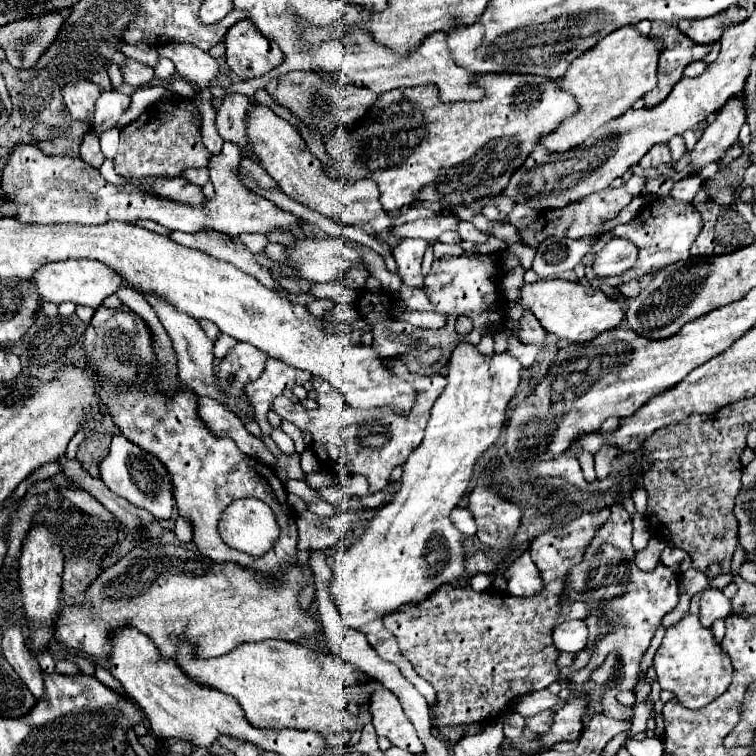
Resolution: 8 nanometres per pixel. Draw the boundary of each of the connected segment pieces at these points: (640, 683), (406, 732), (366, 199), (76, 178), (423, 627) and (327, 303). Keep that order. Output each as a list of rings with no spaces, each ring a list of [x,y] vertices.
[[[643,675],[641,679],[637,679],[637,685],[635,685],[633,693],[635,693],[635,703],[639,703],[639,701],[643,701],[643,699],[649,697],[649,693],[651,693],[651,683],[649,683],[647,675]]]
[[[373,681],[375,691],[371,693],[369,711],[373,715],[373,727],[377,735],[387,737],[393,745],[411,751],[411,753],[423,753],[423,743],[419,741],[413,723],[403,713],[403,707],[399,699],[379,681]]]
[[[251,103],[247,111],[247,143],[251,145],[253,153],[257,155],[259,163],[263,165],[265,171],[279,183],[281,191],[287,193],[291,199],[311,207],[313,211],[327,215],[329,219],[341,223],[341,225],[365,225],[371,223],[377,227],[377,233],[381,239],[385,239],[389,245],[397,245],[391,237],[391,217],[385,215],[381,209],[380,192],[373,179],[359,179],[349,183],[347,187],[341,185],[341,181],[333,181],[331,177],[325,175],[319,159],[311,155],[309,147],[305,145],[303,137],[297,133],[297,129],[277,117],[269,107],[261,103]]]
[[[225,141],[223,151],[213,155],[209,161],[211,183],[215,187],[215,199],[209,199],[203,207],[187,207],[169,199],[159,199],[151,195],[145,187],[137,183],[129,185],[111,185],[107,183],[99,169],[87,165],[83,159],[47,155],[35,145],[17,145],[9,153],[7,165],[3,169],[3,197],[5,201],[15,203],[17,215],[15,219],[21,223],[81,223],[81,225],[99,225],[107,221],[135,221],[135,219],[151,219],[167,229],[177,229],[185,233],[197,233],[205,227],[217,229],[227,235],[241,233],[285,233],[291,227],[303,227],[303,221],[279,209],[269,199],[249,191],[241,185],[237,167],[241,161],[243,149],[237,143]]]
[[[601,509],[595,513],[583,513],[581,517],[573,519],[569,525],[559,529],[549,529],[535,537],[529,545],[529,553],[537,567],[541,567],[543,579],[545,579],[545,595],[535,597],[513,597],[497,593],[495,589],[475,593],[471,587],[453,587],[453,585],[441,585],[429,599],[425,599],[419,605],[413,605],[405,611],[389,613],[383,621],[385,627],[395,635],[401,653],[411,661],[415,671],[427,679],[437,693],[439,705],[435,709],[435,727],[449,739],[459,741],[463,733],[457,727],[449,725],[463,725],[473,721],[491,721],[495,719],[501,709],[511,703],[513,699],[539,691],[549,687],[559,677],[559,669],[555,665],[559,651],[553,647],[553,641],[549,635],[553,633],[555,619],[559,615],[559,601],[561,601],[561,579],[581,561],[581,555],[585,547],[589,545],[589,539],[593,539],[599,525],[607,523],[609,511]]]
[[[316,299],[307,305],[307,308],[311,314],[318,318],[322,318],[325,311],[335,306],[332,300],[328,299]]]

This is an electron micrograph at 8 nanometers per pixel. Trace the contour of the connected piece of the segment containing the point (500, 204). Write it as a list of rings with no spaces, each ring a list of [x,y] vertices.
[[[499,195],[493,198],[497,208],[500,210],[504,218],[500,218],[501,223],[509,222],[510,214],[515,206],[515,198]]]

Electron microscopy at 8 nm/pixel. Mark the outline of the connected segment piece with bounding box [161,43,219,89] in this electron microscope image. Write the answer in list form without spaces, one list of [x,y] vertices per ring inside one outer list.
[[[165,43],[161,45],[161,57],[171,59],[177,67],[177,73],[195,83],[199,89],[209,87],[209,81],[219,73],[217,61],[209,53],[189,43]]]

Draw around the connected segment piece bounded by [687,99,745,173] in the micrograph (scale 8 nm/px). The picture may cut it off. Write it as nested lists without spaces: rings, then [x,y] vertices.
[[[729,99],[725,107],[719,111],[717,119],[705,129],[701,139],[695,143],[695,147],[687,151],[691,173],[699,173],[699,169],[703,169],[705,165],[721,159],[721,155],[737,141],[743,123],[745,123],[745,107]]]

